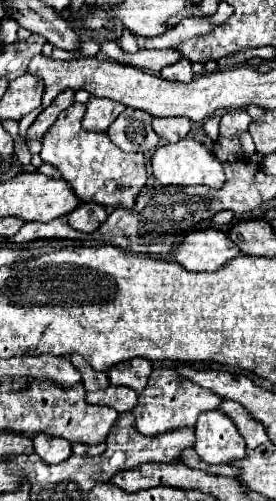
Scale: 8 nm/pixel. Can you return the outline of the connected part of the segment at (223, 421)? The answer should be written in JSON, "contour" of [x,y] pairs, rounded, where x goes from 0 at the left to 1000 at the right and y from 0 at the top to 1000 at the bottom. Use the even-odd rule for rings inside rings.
{"contour":[[[746,820],[710,844],[710,904],[732,920],[797,928],[891,912],[891,888],[833,832],[797,820]]]}

